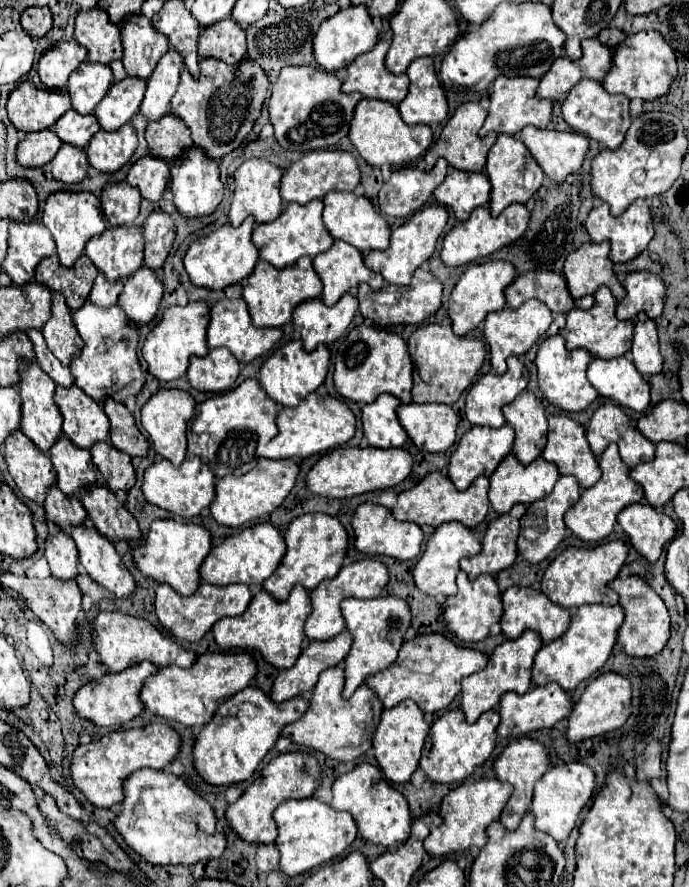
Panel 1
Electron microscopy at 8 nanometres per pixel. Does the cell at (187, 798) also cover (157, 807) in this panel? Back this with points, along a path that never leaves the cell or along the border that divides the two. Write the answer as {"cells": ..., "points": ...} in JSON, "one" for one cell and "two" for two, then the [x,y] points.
{"cells":"one","points":[[174,805]]}

